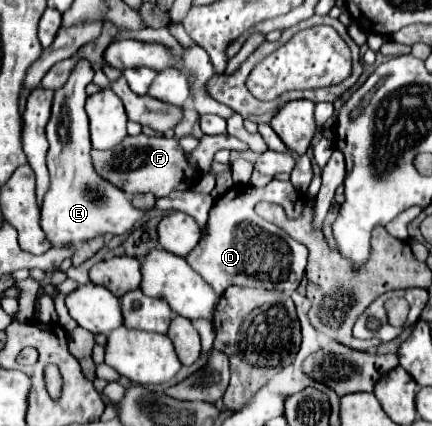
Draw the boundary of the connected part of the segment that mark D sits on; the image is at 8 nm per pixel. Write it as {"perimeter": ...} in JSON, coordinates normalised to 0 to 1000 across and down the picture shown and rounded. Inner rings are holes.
{"perimeter":[[[630,420],[616,439],[602,444],[583,434],[542,434],[495,477],[472,533],[472,552],[458,580],[431,603],[431,613],[472,650],[472,660],[491,669],[505,692],[514,692],[532,669],[685,683],[704,650],[713,585],[681,566],[648,533],[597,509],[588,486],[602,472],[653,481],[671,514],[690,514],[708,481],[708,462],[685,448],[671,425],[648,420]]]}

